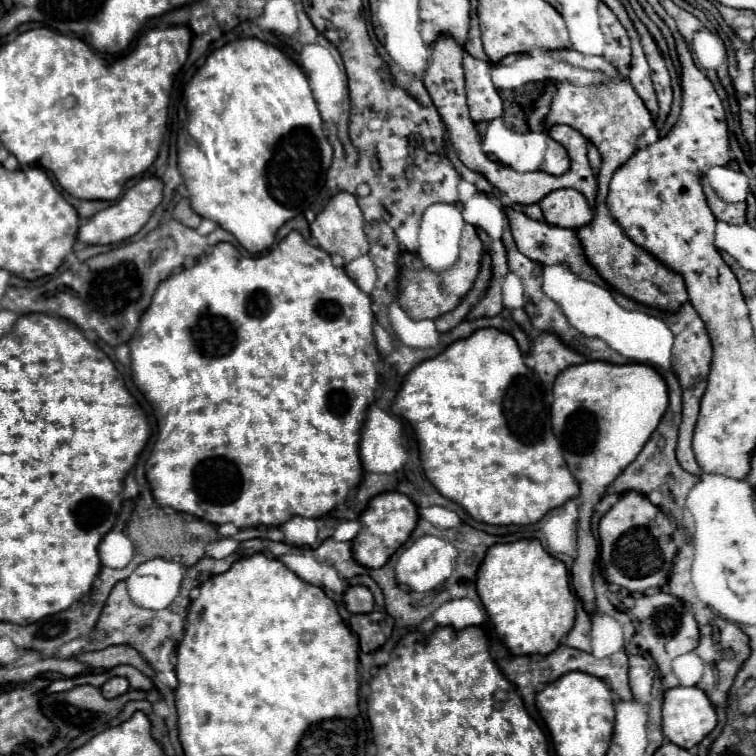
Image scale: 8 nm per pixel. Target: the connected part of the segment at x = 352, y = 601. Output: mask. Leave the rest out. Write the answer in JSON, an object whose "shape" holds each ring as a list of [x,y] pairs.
{"shape":[[[348,587],[344,593],[344,603],[350,613],[370,613],[374,609],[374,599],[368,587]]]}

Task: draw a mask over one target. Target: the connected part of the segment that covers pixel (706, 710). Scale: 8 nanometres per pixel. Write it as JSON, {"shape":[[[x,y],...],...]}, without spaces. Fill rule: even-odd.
{"shape":[[[674,687],[664,693],[662,703],[662,733],[668,741],[682,749],[692,749],[716,727],[716,711],[708,705],[708,697],[698,687]]]}

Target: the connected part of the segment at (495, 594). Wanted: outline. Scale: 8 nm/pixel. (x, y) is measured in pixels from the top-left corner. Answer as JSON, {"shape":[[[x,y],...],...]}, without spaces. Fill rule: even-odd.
{"shape":[[[538,539],[492,545],[476,575],[478,597],[494,623],[498,639],[512,655],[548,655],[568,635],[576,617],[576,599],[562,561],[548,555]]]}

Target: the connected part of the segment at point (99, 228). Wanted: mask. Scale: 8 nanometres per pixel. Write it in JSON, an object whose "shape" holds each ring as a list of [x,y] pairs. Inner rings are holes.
{"shape":[[[148,177],[138,181],[136,185],[132,185],[122,199],[118,199],[114,205],[98,211],[94,217],[90,217],[84,225],[80,225],[78,229],[78,241],[80,243],[88,243],[88,245],[110,245],[110,243],[120,243],[132,235],[136,235],[146,221],[150,219],[152,211],[160,205],[162,201],[162,181],[156,177]]]}

